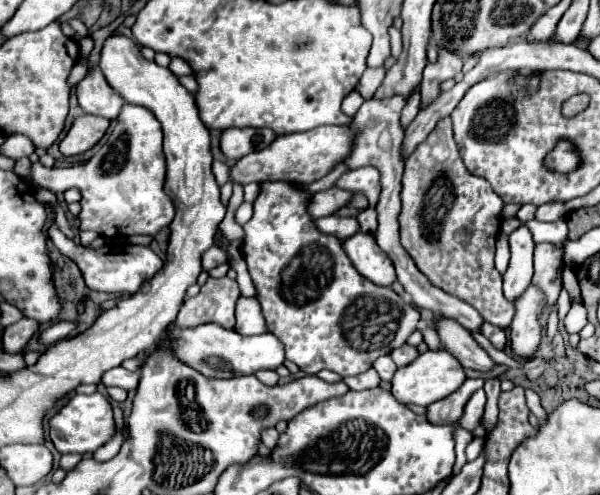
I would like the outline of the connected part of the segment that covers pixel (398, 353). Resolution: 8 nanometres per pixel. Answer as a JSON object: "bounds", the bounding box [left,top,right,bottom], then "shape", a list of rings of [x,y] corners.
{"bounds":[390,344,418,368],"shape":[[[404,344],[404,346],[400,346],[400,348],[394,348],[394,350],[390,352],[390,358],[394,360],[394,364],[396,364],[398,368],[414,362],[416,356],[418,356],[418,350],[416,350],[414,346],[408,346],[408,344]]]}

